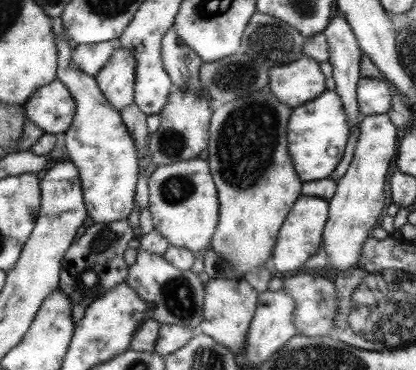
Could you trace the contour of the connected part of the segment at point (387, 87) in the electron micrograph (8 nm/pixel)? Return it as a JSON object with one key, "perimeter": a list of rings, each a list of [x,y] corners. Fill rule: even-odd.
{"perimeter":[[[360,77],[357,103],[362,115],[386,115],[392,109],[392,85],[380,78]]]}

